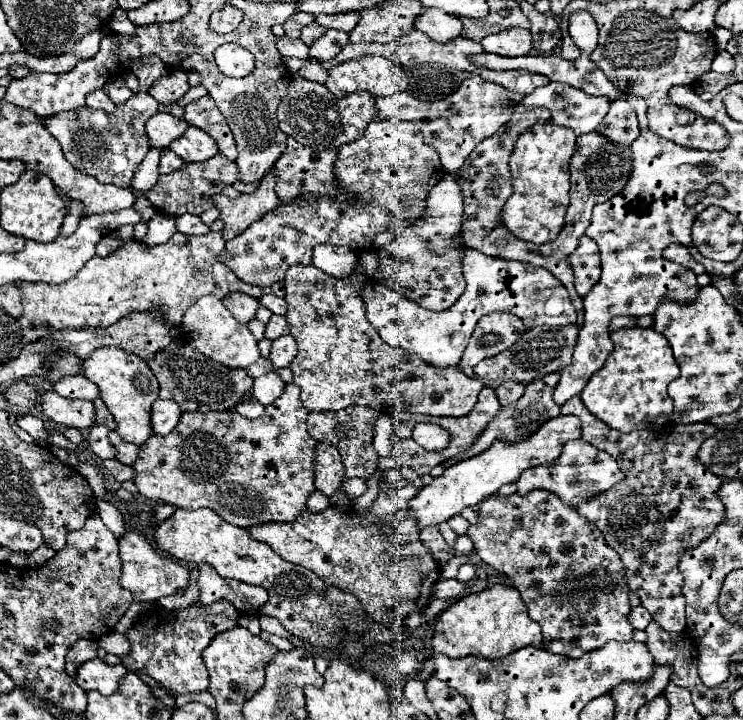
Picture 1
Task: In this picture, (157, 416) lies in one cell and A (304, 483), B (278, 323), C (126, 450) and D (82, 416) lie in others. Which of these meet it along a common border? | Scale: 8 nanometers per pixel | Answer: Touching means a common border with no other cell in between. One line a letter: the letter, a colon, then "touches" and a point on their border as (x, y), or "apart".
A: touches (172, 430)
B: apart
C: apart
D: apart

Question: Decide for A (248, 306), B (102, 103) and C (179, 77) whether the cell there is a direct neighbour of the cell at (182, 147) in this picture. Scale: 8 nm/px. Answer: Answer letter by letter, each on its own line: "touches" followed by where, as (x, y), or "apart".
A: apart
B: apart
C: apart

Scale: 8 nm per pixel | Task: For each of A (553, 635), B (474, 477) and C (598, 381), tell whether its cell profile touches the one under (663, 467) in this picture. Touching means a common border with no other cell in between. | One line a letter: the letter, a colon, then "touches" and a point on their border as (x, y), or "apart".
A: touches (607, 544)
B: touches (578, 419)
C: touches (604, 421)

